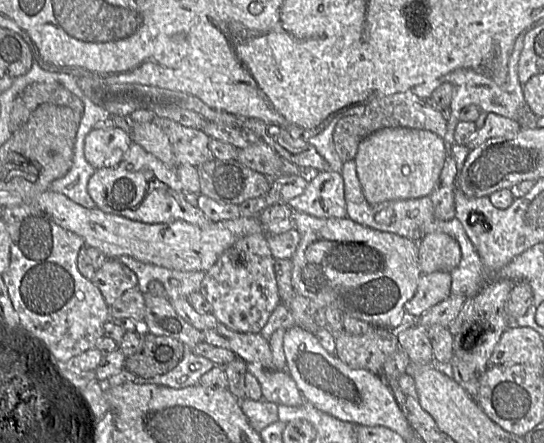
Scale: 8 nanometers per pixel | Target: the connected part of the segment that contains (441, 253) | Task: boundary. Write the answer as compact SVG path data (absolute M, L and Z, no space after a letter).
M429 233L418 242L418 263L422 274L451 272L461 260L458 242L446 233Z

